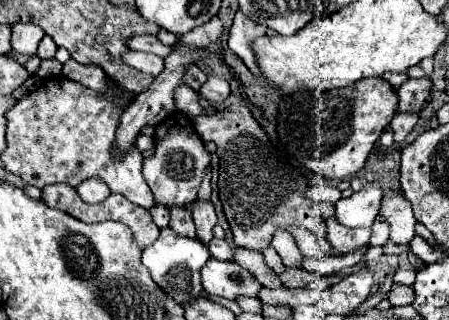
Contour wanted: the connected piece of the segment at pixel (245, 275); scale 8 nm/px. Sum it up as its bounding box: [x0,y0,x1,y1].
[202,257,262,299]

